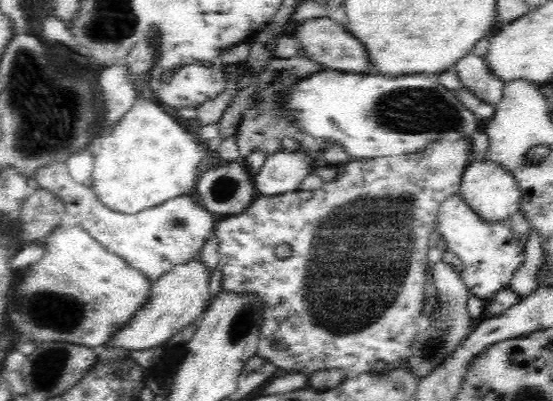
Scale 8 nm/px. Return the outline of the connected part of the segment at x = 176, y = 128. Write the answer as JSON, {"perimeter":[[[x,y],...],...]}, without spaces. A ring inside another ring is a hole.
{"perimeter":[[[143,92],[137,98],[117,126],[101,138],[101,152],[95,158],[91,180],[91,188],[99,200],[121,214],[137,214],[177,196],[187,196],[203,172],[201,160],[213,148],[193,132],[187,132],[171,110],[145,100]]]}

